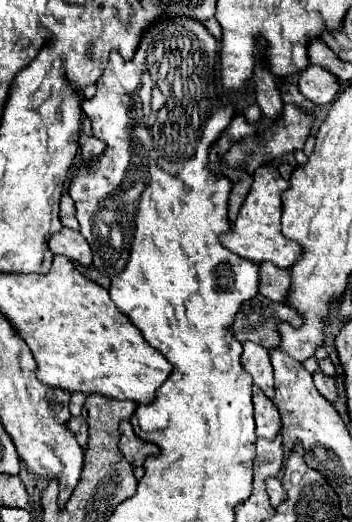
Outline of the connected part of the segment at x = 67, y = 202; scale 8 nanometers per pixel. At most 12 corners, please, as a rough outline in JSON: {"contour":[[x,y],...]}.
{"contour":[[68,192],[60,200],[60,220],[78,230],[74,200]]}

